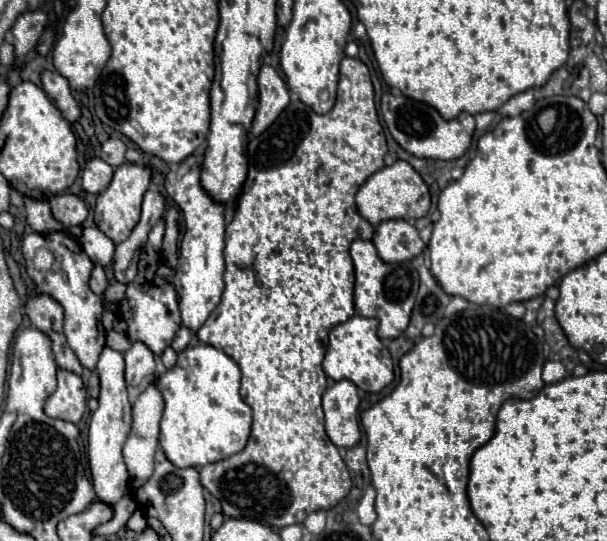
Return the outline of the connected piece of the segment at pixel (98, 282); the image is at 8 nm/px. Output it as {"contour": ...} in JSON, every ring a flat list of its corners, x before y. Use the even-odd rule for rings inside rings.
{"contour":[[94,263,94,269,92,269,92,277,90,277,90,289,92,289,96,295,102,295,106,287,108,287,108,281,106,281,106,273,104,273,102,265]]}

